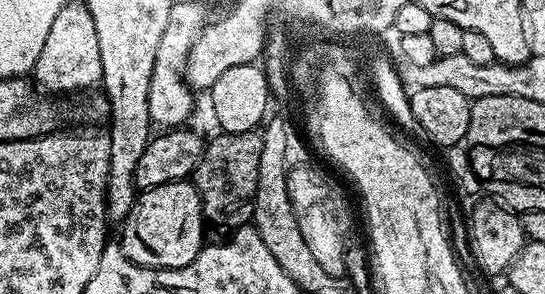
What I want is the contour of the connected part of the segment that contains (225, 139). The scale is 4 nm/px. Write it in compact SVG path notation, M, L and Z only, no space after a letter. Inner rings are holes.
M259 131L226 132L207 141L194 173L194 183L209 225L235 230L252 220L252 207L258 190L258 166L262 162L264 137Z

